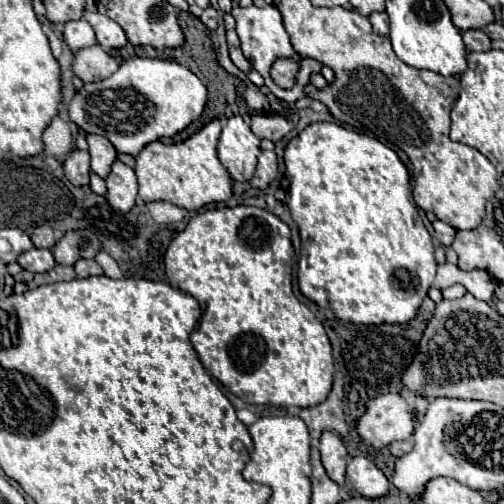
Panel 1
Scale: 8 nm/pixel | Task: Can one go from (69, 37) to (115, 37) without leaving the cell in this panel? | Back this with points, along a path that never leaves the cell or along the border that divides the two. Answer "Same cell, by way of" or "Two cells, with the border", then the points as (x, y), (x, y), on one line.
Two cells, with the border (83, 18), (86, 21), (88, 21), (90, 25), (92, 25), (92, 29), (94, 29), (97, 37), (97, 44)

